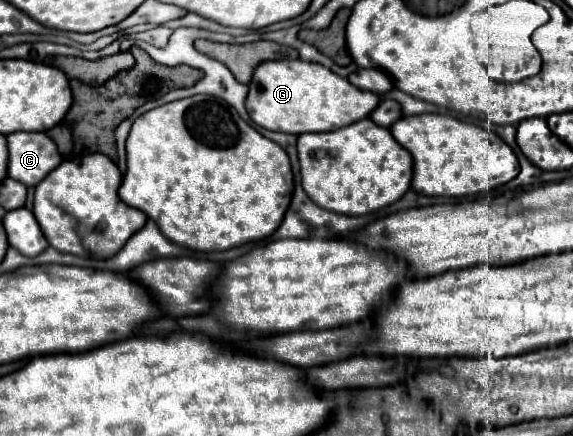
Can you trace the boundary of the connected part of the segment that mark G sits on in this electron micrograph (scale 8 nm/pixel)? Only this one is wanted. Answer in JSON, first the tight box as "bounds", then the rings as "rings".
{"bounds":[246,59,380,133],"rings":[[[280,59],[260,63],[252,75],[246,109],[252,121],[270,131],[282,133],[318,133],[334,131],[366,119],[376,107],[380,97],[350,85],[348,79],[332,73],[328,67],[302,59]]]}

